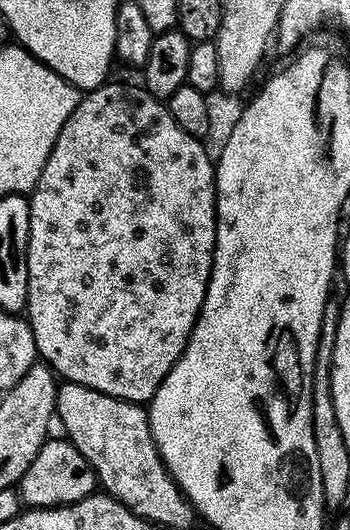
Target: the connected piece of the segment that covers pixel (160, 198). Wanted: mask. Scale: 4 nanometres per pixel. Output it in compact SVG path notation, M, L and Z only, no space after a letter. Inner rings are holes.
M105 82L101 88L81 95L74 114L66 118L66 126L62 126L50 150L50 158L46 158L46 166L42 166L42 174L30 193L26 319L32 327L39 359L61 381L81 384L107 396L144 406L151 401L166 374L186 350L206 298L212 273L212 255L216 249L216 169L213 157L208 157L207 150L200 145L203 143L197 137L186 134L186 130L174 122L165 101L157 100L143 86L135 88L132 84L112 83Z

